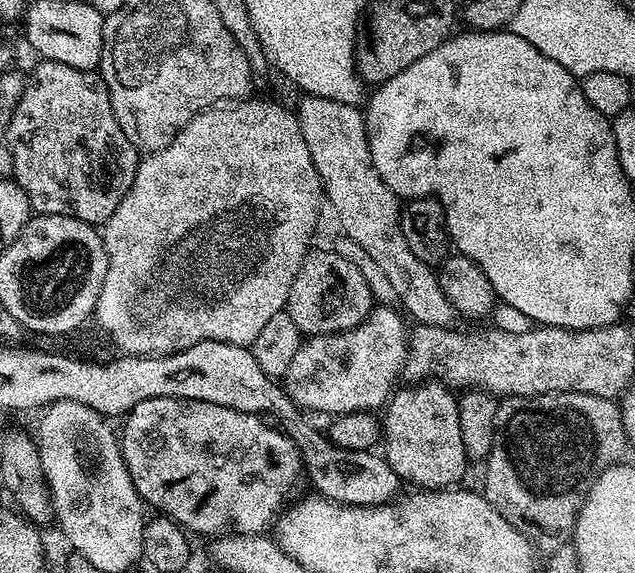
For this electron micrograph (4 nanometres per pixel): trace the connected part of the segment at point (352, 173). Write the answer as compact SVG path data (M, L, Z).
M306 96L300 108L296 110L298 123L301 126L301 136L304 138L308 152L312 154L313 164L316 166L318 177L320 177L327 203L331 204L336 218L342 229L341 233L352 238L358 246L367 251L368 256L376 264L388 282L392 290L396 291L397 301L401 309L415 319L414 322L424 325L451 327L458 318L455 308L447 300L443 288L439 284L435 269L416 258L416 254L408 247L405 241L401 223L401 203L399 197L395 196L383 179L376 172L371 160L370 142L367 138L365 117L357 105L338 103L332 99Z

